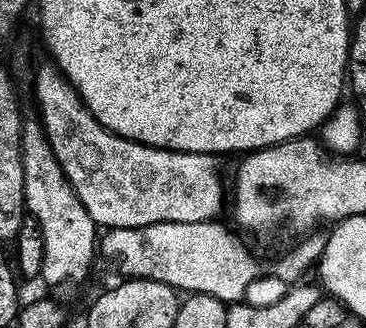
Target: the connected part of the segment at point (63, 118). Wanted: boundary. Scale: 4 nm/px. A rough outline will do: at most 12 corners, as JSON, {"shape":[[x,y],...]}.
{"shape":[[54,62],[37,118],[103,229],[209,223],[216,156],[114,135]]}

